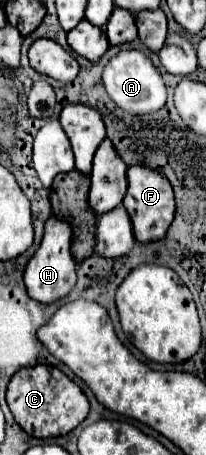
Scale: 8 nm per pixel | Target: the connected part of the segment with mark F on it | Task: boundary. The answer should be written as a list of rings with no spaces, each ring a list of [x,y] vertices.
[[[130,166],[124,208],[128,210],[128,216],[130,216],[132,228],[134,228],[134,236],[140,244],[162,240],[174,220],[174,192],[172,192],[170,182],[162,174],[150,170],[150,168]]]

